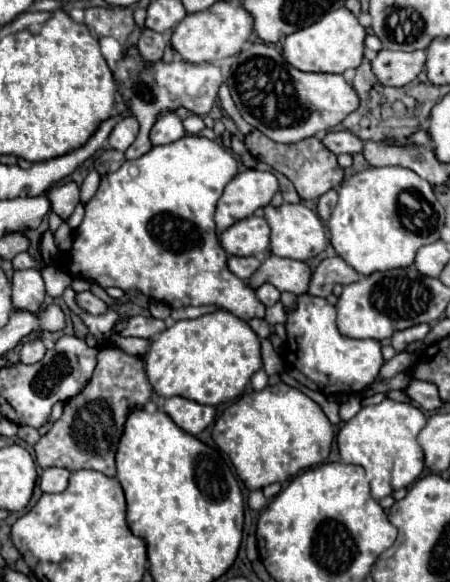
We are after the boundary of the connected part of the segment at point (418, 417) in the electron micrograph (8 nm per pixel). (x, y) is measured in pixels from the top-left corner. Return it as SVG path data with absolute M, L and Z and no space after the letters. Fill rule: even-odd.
M385 398L381 404L363 406L355 418L345 422L337 434L337 446L345 464L363 466L371 484L371 496L381 500L399 488L407 488L425 470L423 450L417 444L417 434L427 424L425 414L407 402Z

